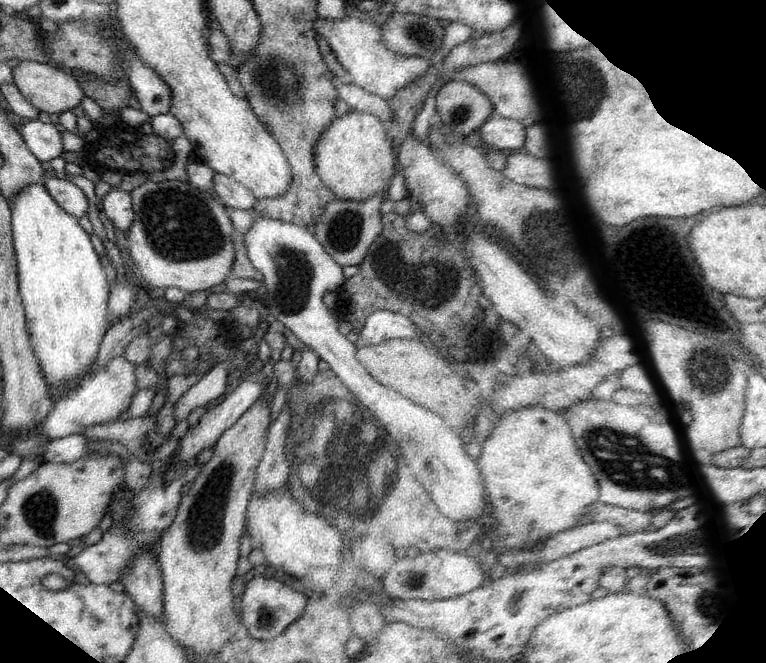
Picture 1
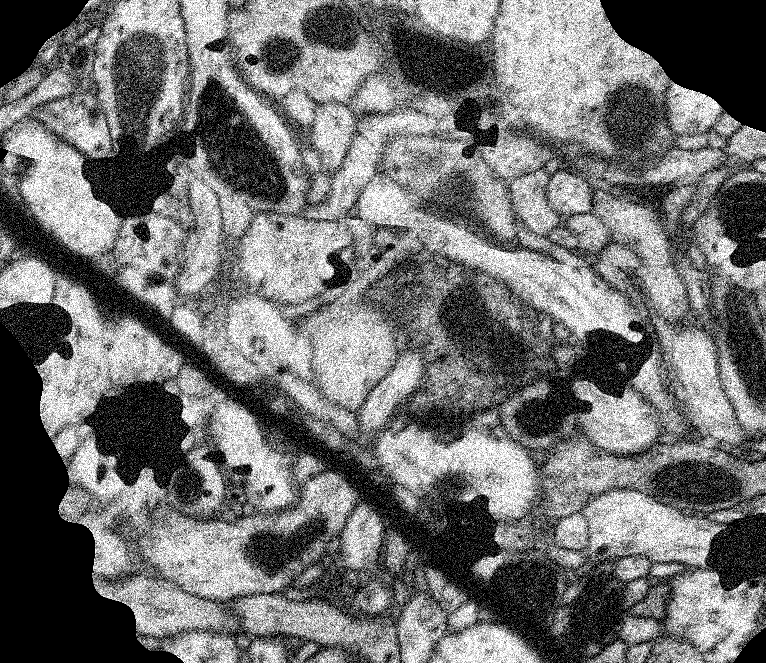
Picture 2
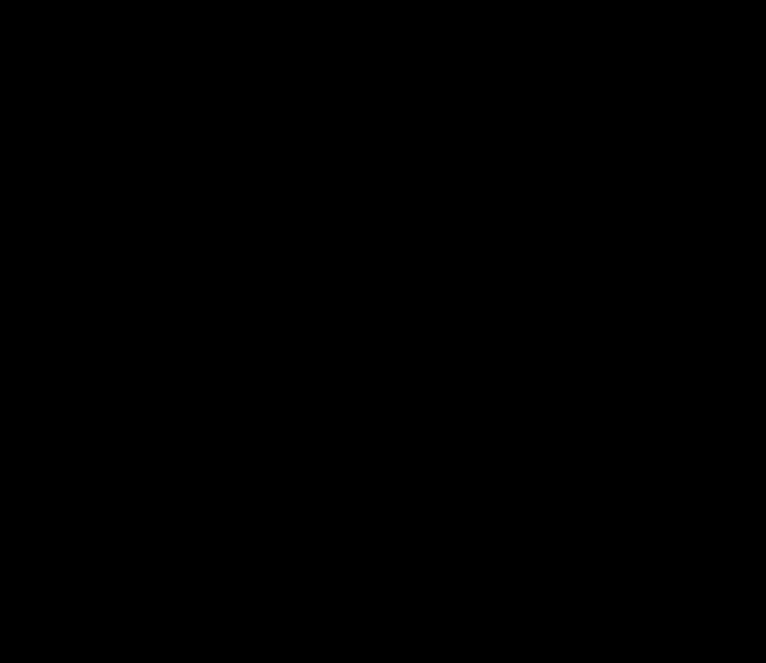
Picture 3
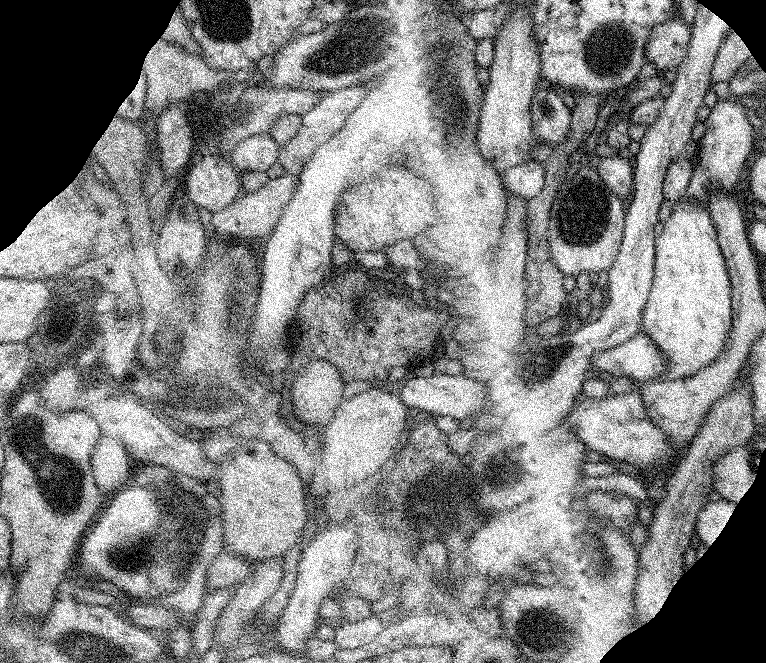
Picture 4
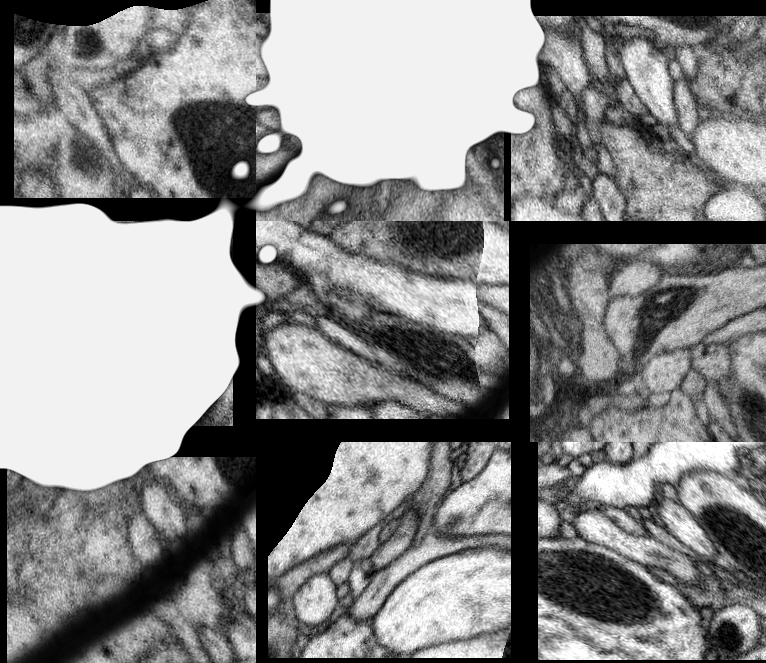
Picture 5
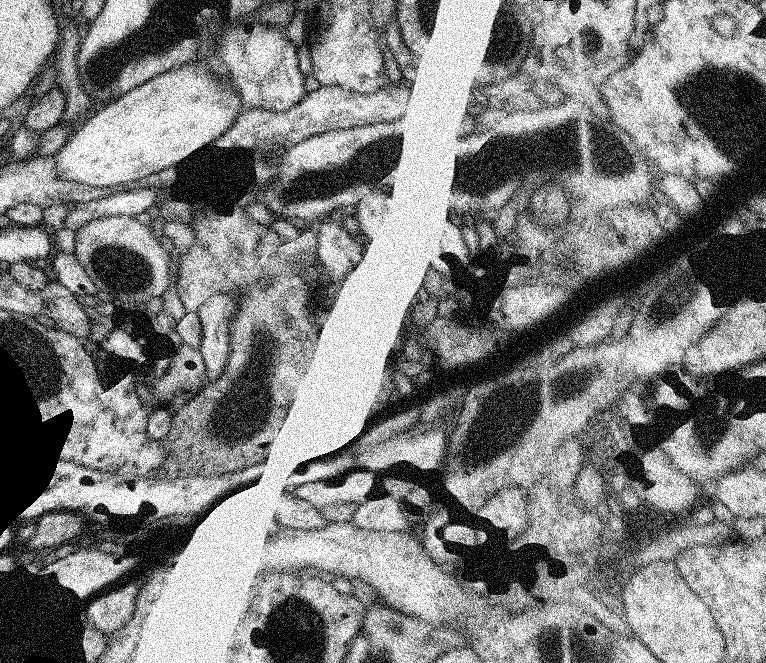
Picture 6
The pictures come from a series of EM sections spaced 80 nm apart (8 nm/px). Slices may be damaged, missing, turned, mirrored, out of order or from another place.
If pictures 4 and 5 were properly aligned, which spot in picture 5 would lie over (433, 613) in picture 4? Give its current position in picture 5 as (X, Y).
(82, 137)

